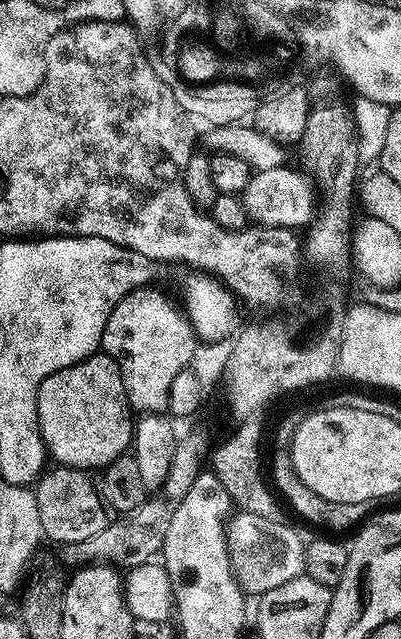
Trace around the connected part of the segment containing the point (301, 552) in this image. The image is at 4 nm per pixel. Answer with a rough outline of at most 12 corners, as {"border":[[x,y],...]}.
{"border":[[238,511],[226,525],[233,579],[257,598],[304,575],[290,523]]}

